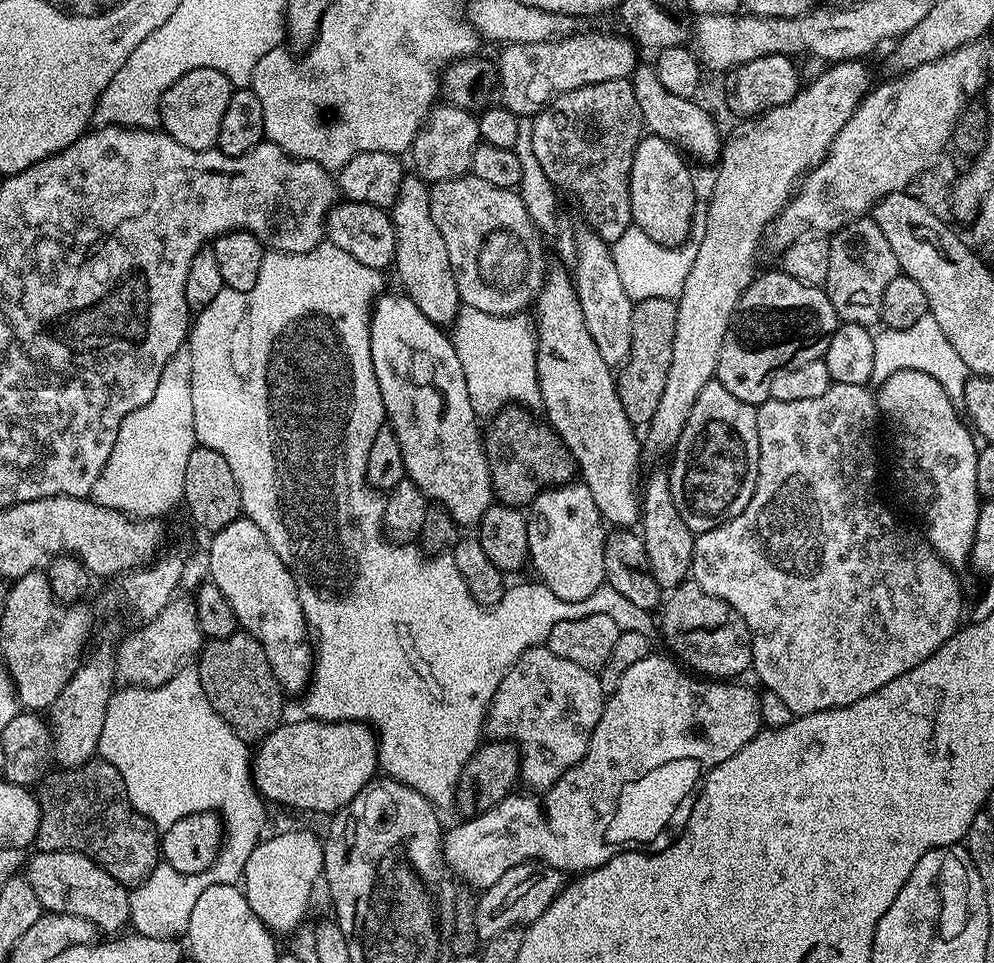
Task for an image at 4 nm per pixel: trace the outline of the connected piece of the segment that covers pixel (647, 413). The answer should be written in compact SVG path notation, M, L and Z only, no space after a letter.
M650 298L639 301L632 309L632 352L619 369L615 382L622 410L626 410L626 418L630 418L634 426L647 426L658 411L666 374L670 374L675 329L676 304L672 300Z

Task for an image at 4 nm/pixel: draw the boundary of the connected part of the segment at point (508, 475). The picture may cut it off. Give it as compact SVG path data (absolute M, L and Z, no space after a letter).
M520 406L503 408L487 421L483 433L495 499L519 509L531 505L544 489L569 483L578 472L568 447L551 424L543 419L535 420L528 412L531 411Z

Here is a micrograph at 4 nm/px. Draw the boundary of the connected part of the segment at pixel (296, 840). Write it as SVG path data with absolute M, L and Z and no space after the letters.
M280 832L263 841L246 862L242 891L250 902L250 910L269 932L292 932L308 912L312 887L324 871L324 845L312 832Z

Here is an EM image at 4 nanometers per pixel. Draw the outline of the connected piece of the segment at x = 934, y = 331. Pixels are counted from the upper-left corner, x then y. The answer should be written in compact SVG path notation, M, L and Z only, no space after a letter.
M926 314L906 328L884 328L874 334L874 369L871 381L881 385L891 374L899 370L916 370L930 374L932 378L944 386L948 396L955 404L963 403L965 386L970 379L968 367L962 358L955 353L954 346L946 339L946 334L939 329L932 315Z

